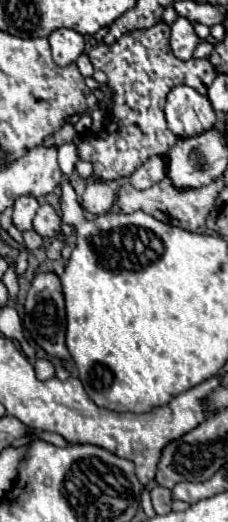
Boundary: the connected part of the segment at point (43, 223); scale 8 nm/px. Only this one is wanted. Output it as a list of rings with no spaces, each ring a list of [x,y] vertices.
[[[41,205],[35,213],[33,219],[33,229],[41,235],[41,237],[55,237],[61,231],[61,217],[57,215],[57,211],[51,205]]]

